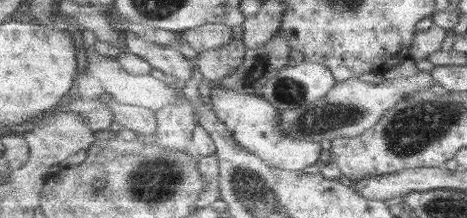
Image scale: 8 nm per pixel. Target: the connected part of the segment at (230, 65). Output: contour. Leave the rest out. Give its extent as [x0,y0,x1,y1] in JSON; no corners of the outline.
[195,39,247,81]

